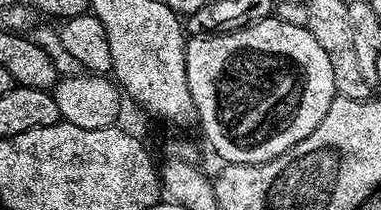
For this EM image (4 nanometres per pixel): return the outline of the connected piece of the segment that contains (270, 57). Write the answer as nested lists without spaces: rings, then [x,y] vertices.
[[[277,18],[261,20],[246,28],[236,28],[233,32],[190,36],[186,41],[186,73],[188,74],[188,90],[192,90],[192,102],[198,111],[197,123],[202,124],[202,132],[206,135],[207,142],[214,147],[215,154],[223,156],[222,160],[227,164],[259,164],[284,154],[292,146],[296,146],[296,142],[308,138],[308,134],[312,134],[312,130],[316,130],[316,126],[320,126],[320,118],[324,118],[324,114],[328,114],[328,106],[332,106],[336,95],[332,82],[332,66],[328,62],[328,54],[324,54],[324,50],[320,46],[320,42],[316,42],[316,38],[312,38],[312,34],[306,27],[292,26],[292,22],[284,22]]]

